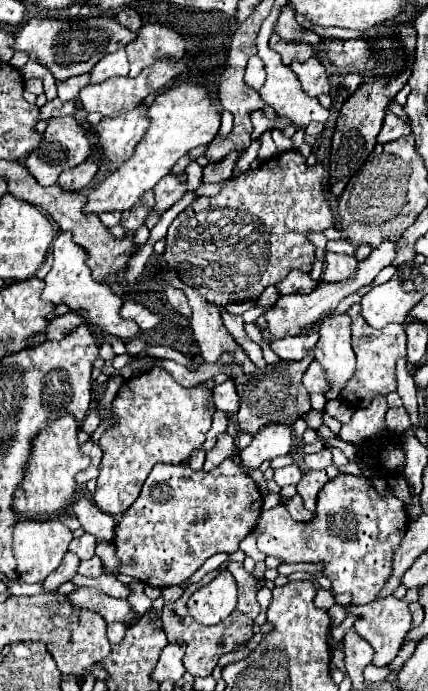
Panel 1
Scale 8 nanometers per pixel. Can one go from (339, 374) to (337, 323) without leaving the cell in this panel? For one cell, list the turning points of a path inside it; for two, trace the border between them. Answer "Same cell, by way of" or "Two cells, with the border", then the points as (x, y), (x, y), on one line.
Same cell, by way of (330, 350)

